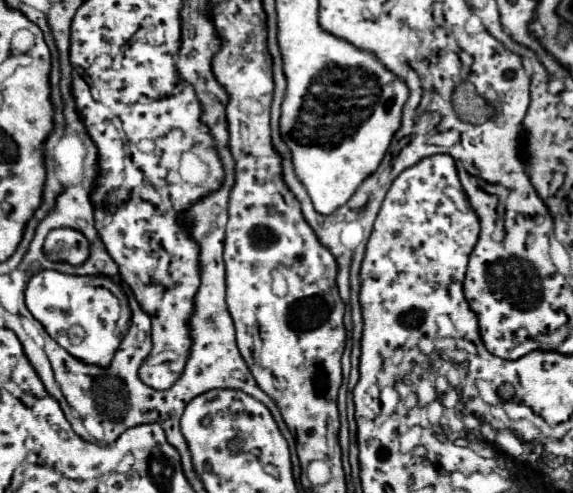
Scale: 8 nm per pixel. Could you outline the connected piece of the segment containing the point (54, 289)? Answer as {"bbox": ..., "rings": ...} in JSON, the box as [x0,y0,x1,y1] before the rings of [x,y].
{"bbox":[27,271,129,369],"rings":[[[39,271],[27,283],[27,309],[45,327],[51,337],[61,343],[73,357],[87,365],[107,369],[111,361],[111,343],[121,343],[121,327],[129,327],[129,319],[121,315],[119,299],[97,285],[95,277],[67,275],[59,271]]]}

